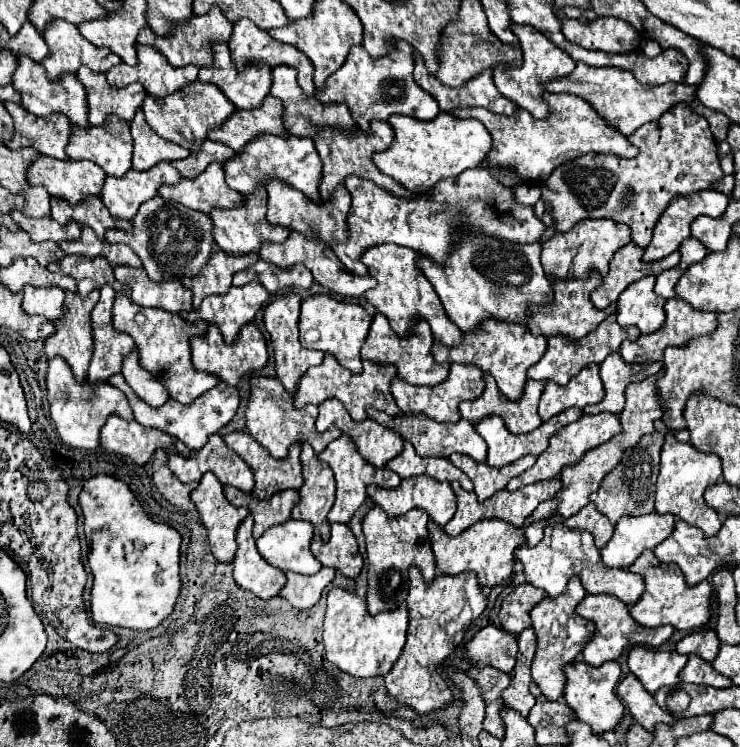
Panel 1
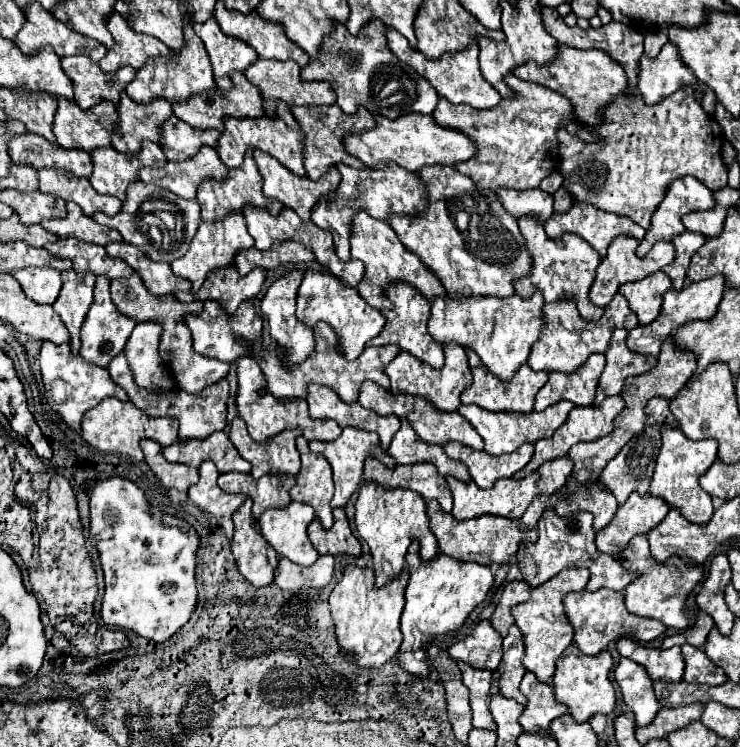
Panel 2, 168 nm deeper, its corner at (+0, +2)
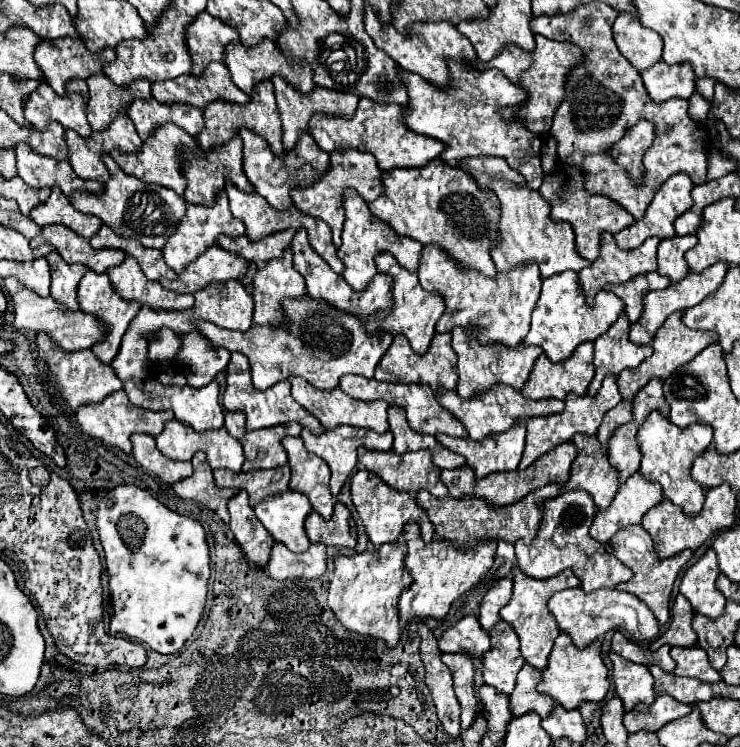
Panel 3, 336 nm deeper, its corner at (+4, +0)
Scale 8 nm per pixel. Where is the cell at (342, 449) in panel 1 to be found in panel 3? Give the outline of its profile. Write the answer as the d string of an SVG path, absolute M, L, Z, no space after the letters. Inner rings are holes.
M340 425L338 429L332 429L332 431L324 431L322 435L312 435L310 431L302 431L302 441L304 441L304 447L322 457L330 471L332 471L332 479L330 479L330 493L336 497L342 489L342 485L348 481L348 477L354 473L356 469L356 451L358 447L366 447L370 451L390 451L392 449L392 433L374 433L370 429L358 429L358 427L348 427L348 425Z

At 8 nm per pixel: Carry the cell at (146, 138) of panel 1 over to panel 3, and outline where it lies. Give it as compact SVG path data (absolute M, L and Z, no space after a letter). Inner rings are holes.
M94 75L88 79L90 101L88 119L94 131L104 131L110 127L118 113L128 113L134 101L150 101L150 81L134 81L130 89L118 89L106 75Z

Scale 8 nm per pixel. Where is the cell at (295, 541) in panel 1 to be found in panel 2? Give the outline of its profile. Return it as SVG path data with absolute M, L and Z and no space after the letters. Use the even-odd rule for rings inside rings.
M290 501L288 507L266 509L260 517L260 529L278 555L308 567L318 559L318 551L306 535L312 519L314 509L308 503Z

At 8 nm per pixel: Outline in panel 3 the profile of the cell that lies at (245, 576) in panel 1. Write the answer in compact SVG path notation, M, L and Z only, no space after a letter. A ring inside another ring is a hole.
M240 491L236 497L232 497L228 501L228 511L232 517L230 529L244 553L246 563L254 569L264 569L274 541L266 533L264 525L256 519L254 509L250 507L250 501L248 501L248 493Z

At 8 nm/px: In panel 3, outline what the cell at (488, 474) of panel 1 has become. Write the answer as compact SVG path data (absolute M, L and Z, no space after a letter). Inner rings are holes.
M514 425L510 433L502 433L502 437L488 437L486 441L470 441L470 439L454 439L440 433L436 441L446 449L466 457L466 465L476 473L476 479L482 479L490 473L514 471L522 459L524 451L526 425Z

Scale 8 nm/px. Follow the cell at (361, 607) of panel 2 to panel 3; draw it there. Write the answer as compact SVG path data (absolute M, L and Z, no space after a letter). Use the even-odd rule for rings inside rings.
M400 541L392 545L382 545L378 551L356 553L352 557L336 555L334 573L328 589L328 607L334 611L336 619L350 633L370 635L382 639L388 647L396 647L400 639L400 619L398 619L398 597L412 577L404 567L406 543Z

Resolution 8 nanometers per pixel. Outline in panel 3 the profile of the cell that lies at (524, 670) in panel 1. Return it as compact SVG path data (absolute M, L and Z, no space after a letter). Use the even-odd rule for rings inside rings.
M500 621L490 631L490 639L492 647L482 657L484 681L486 685L492 685L498 693L510 695L516 687L516 675L524 665L520 655L518 635L506 621Z

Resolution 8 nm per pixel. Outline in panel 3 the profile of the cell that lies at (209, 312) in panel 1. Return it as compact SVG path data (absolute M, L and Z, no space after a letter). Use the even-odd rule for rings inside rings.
M214 245L206 253L202 253L202 257L198 257L198 261L190 263L186 267L186 273L178 275L178 279L174 279L174 281L162 279L160 283L166 289L182 295L182 293L202 291L212 283L222 283L228 279L242 281L246 271L248 271L246 259L226 253L218 245Z

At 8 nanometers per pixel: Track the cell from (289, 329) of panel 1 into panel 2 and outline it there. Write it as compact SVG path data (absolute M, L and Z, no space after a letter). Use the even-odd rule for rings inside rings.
M292 269L288 273L284 273L280 279L276 279L270 289L266 291L264 299L262 299L262 315L268 319L270 325L270 335L276 341L278 347L284 347L286 351L286 363L294 365L294 363L302 363L312 351L314 351L314 333L310 327L306 327L306 323L302 323L296 317L296 293L302 281L302 271L300 269Z

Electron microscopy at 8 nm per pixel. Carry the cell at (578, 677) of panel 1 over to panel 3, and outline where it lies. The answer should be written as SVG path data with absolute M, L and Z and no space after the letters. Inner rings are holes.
M560 633L560 637L556 639L556 643L552 647L548 667L542 671L542 683L538 685L538 691L556 699L556 703L560 703L564 709L578 709L580 703L584 703L584 701L600 703L606 697L608 687L610 687L608 669L600 655L600 643L588 645L586 649L578 649L570 641L570 637Z

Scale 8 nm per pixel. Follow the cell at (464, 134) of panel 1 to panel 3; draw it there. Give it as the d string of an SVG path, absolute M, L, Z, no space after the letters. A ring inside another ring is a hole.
M360 99L358 109L352 119L334 119L328 115L314 115L310 121L310 133L316 139L318 147L326 153L344 153L348 149L356 149L362 153L372 153L378 159L378 165L384 171L396 167L422 167L428 165L434 157L446 151L446 145L434 137L418 135L406 125L406 111L400 105L370 105L366 107L366 99Z

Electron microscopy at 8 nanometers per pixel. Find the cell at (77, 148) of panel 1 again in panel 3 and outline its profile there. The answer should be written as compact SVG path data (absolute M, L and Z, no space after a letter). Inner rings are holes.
M42 81L40 87L30 93L30 101L26 101L26 119L34 121L38 131L46 131L50 121L58 121L66 129L76 131L80 137L90 137L92 127L86 119L86 107L86 81L70 81L70 85L66 85L66 97L56 95L54 89Z

